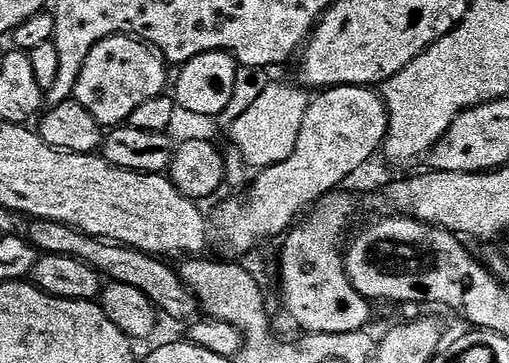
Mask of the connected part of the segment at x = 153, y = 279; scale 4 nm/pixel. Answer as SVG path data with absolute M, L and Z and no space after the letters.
M36 220L31 223L32 234L30 241L37 251L46 254L65 254L74 256L107 279L108 282L121 282L130 284L130 288L138 288L156 307L168 318L176 322L188 324L197 317L198 303L196 297L190 292L190 288L180 279L179 271L174 267L167 266L163 257L155 254L147 254L136 250L132 246L122 246L119 242L110 242L106 238L95 238L89 234L82 234L72 226L61 222L46 222Z

